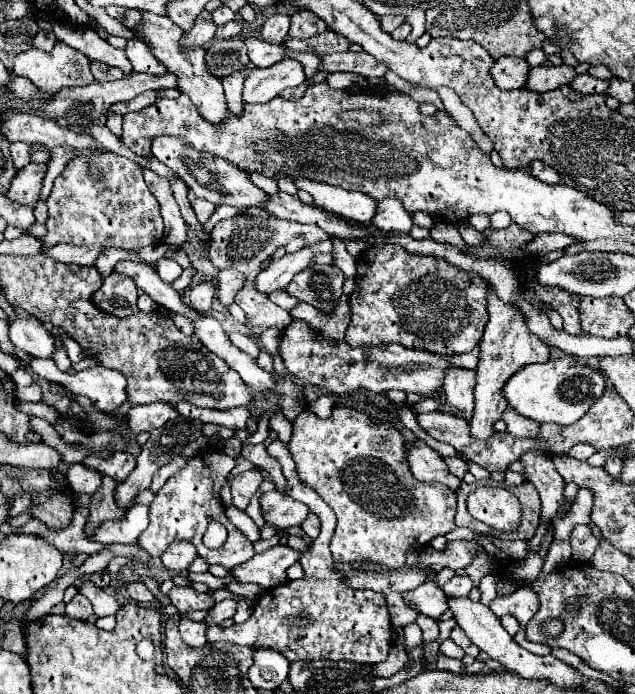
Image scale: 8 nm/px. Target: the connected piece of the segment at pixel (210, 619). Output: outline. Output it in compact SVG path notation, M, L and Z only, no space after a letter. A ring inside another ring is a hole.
M226 599L226 601L220 601L214 605L214 609L206 615L204 623L206 625L220 625L224 619L234 617L234 613L236 613L236 601Z

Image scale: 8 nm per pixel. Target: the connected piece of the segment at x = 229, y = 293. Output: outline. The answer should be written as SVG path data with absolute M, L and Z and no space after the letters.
M218 271L216 289L218 289L220 305L230 307L234 303L236 293L242 289L242 277L238 277L238 273L234 271Z

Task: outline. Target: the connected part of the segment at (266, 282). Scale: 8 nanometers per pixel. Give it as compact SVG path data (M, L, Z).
M322 239L314 245L304 245L302 249L298 249L292 255L284 255L278 261L272 261L266 269L262 269L262 273L258 275L256 287L262 293L272 293L278 289L284 289L292 277L296 273L300 273L302 269L310 267L314 263L314 257L320 253L332 253L332 239Z

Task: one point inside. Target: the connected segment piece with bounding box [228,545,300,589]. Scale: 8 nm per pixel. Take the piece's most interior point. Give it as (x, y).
(268, 569)

